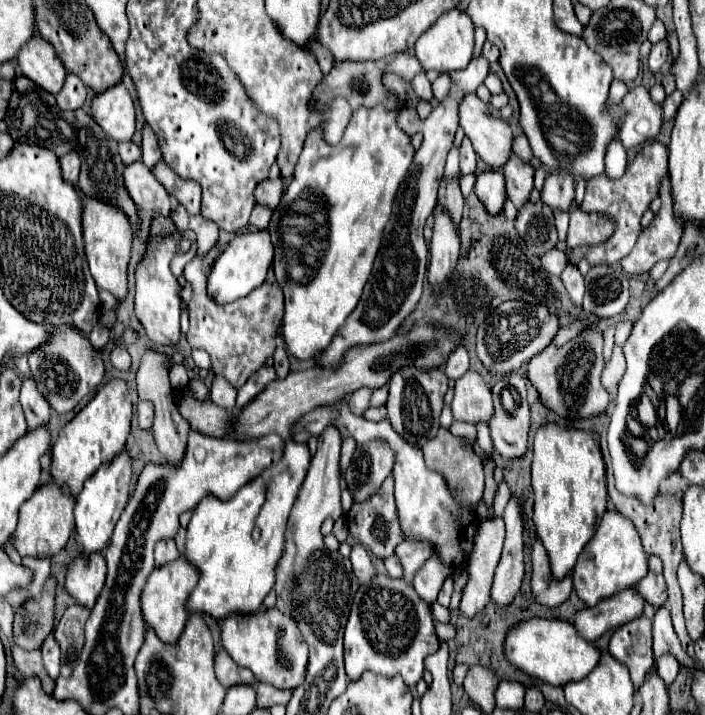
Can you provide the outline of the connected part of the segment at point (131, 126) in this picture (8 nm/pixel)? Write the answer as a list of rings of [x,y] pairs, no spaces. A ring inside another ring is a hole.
[[[121,82],[95,94],[91,100],[91,116],[117,142],[131,140],[135,132],[133,100]]]

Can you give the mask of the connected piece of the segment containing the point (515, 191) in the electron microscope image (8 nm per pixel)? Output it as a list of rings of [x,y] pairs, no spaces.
[[[511,152],[509,160],[501,168],[505,176],[505,188],[507,196],[513,200],[517,208],[521,208],[529,200],[529,192],[533,190],[533,178],[535,178],[535,168],[527,162],[523,162],[515,152]]]

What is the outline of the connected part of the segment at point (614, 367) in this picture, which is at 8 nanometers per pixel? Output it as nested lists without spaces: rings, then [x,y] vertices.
[[[615,346],[615,350],[613,350],[613,360],[611,360],[611,362],[605,366],[605,370],[603,370],[603,384],[605,384],[607,392],[609,392],[613,398],[615,398],[615,394],[617,394],[617,388],[619,388],[619,382],[621,382],[623,374],[625,374],[625,356],[623,356],[621,348]]]

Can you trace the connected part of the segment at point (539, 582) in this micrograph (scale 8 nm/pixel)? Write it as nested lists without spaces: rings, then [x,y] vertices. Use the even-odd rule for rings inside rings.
[[[537,540],[531,548],[531,556],[533,556],[533,582],[531,582],[531,590],[537,602],[545,604],[545,606],[561,606],[571,590],[573,590],[573,578],[571,574],[567,574],[563,580],[557,580],[551,574],[551,564],[549,564],[549,556],[545,552],[545,546],[541,544],[541,540]]]

